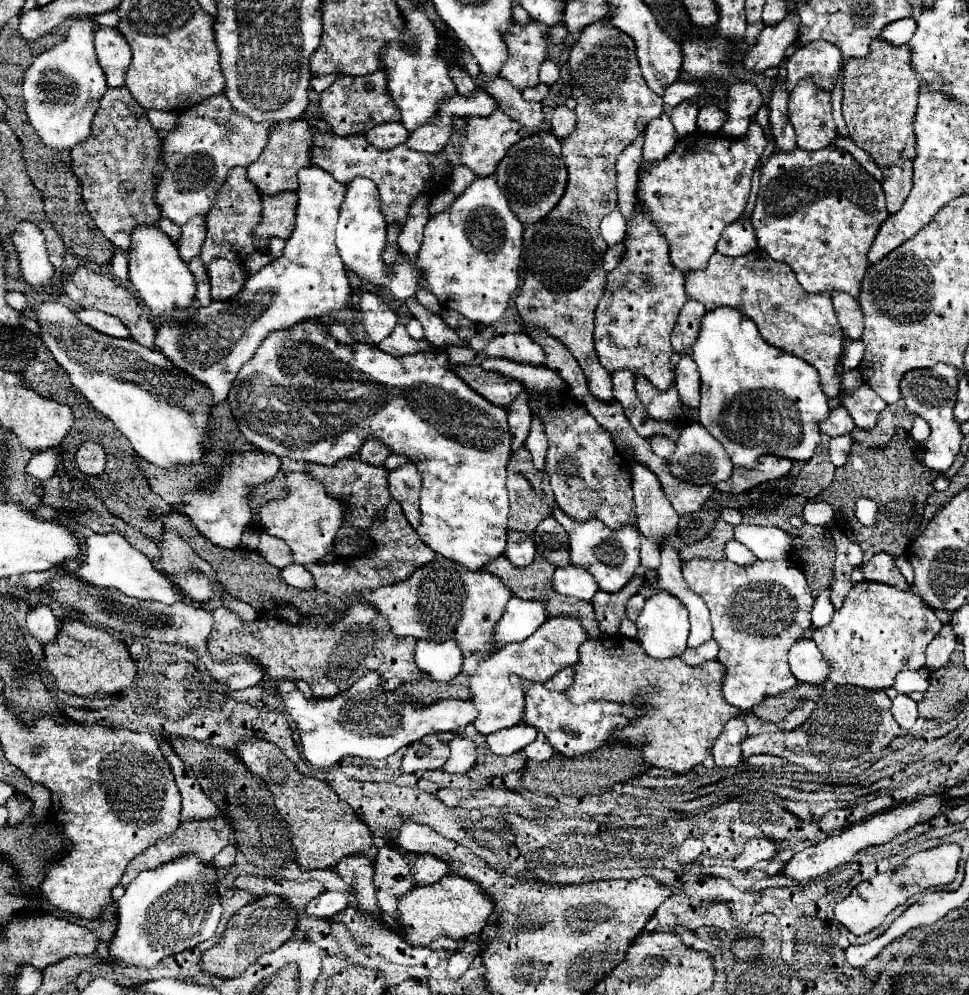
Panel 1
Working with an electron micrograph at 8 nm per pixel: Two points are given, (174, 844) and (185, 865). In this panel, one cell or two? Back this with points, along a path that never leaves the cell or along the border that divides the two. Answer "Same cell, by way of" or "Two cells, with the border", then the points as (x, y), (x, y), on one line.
Two cells, with the border (126, 887), (140, 872), (157, 868), (187, 853), (198, 853), (200, 858), (203, 858), (203, 861), (213, 862)

